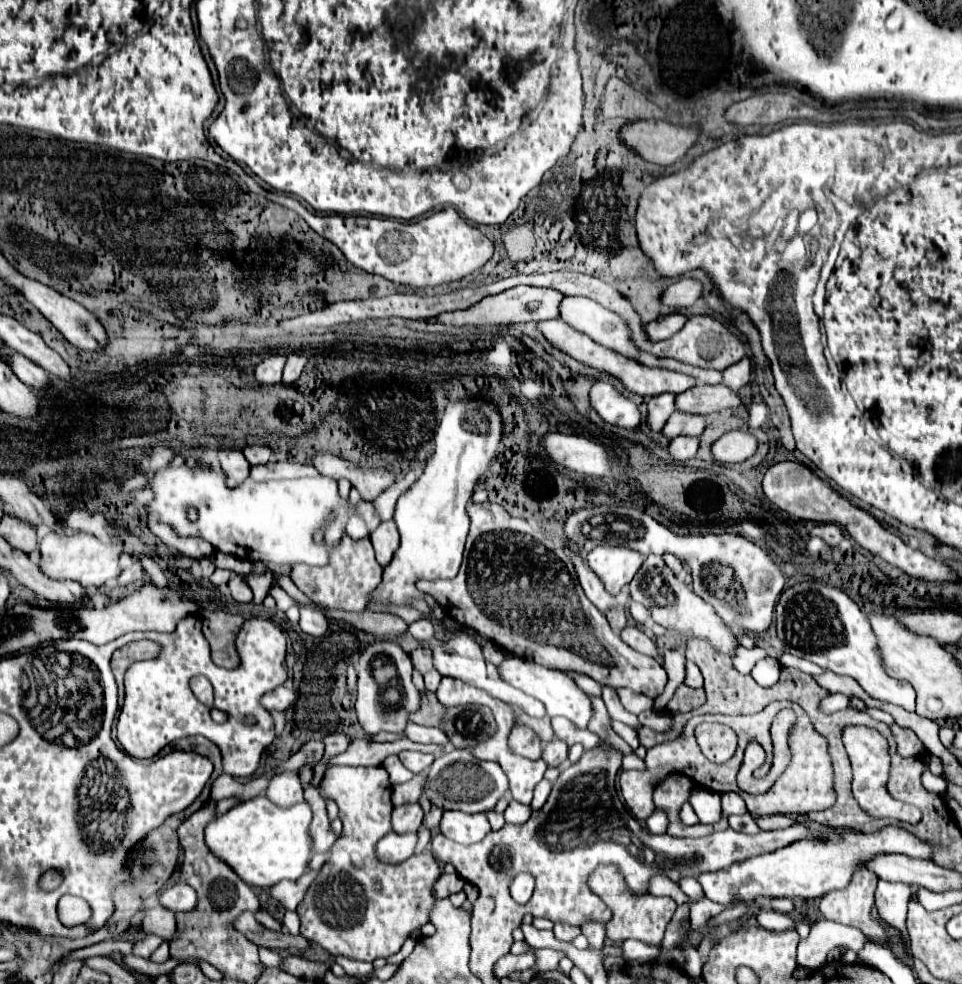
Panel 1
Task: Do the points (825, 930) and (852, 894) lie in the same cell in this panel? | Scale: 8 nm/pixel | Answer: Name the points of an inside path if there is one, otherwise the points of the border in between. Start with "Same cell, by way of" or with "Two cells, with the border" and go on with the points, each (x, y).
Two cells, with the border (821, 916), (829, 921), (836, 921), (837, 923), (860, 929), (865, 934), (865, 937), (868, 937), (868, 940)

